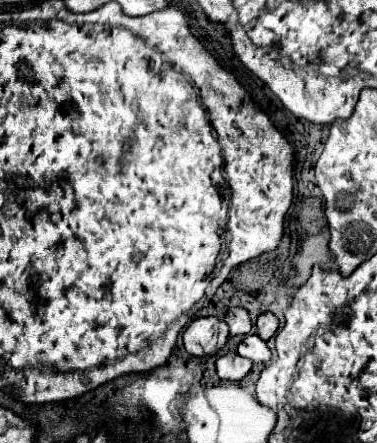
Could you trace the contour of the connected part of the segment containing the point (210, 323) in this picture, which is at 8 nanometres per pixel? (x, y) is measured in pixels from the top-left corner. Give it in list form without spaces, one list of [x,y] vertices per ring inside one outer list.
[[[196,318],[184,332],[186,352],[192,356],[214,356],[228,340],[228,324],[220,318]]]

